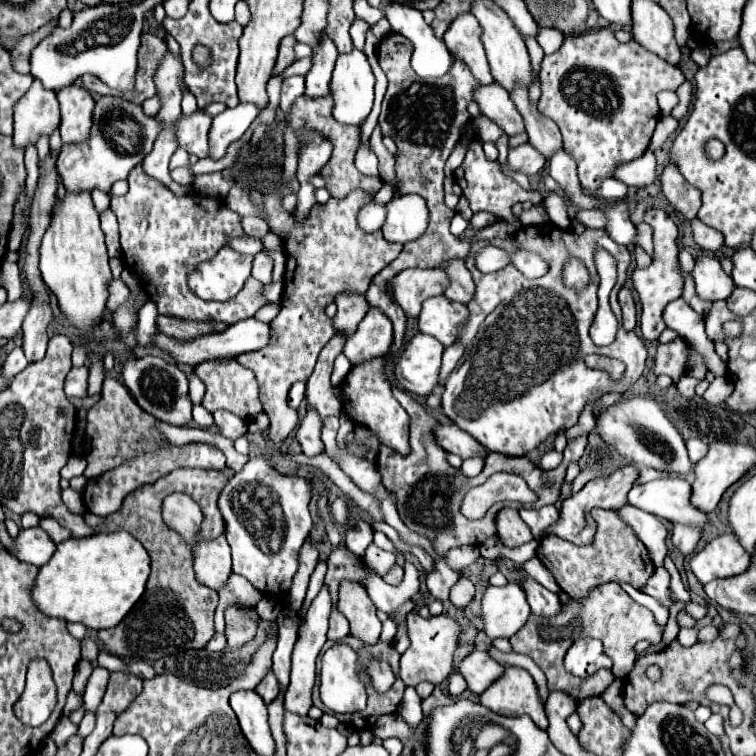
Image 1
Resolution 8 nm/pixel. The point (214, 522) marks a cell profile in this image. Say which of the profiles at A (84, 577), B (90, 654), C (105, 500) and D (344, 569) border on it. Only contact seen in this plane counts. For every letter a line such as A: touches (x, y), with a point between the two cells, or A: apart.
A: touches (147, 578)
B: touches (98, 642)
C: touches (150, 483)
D: apart

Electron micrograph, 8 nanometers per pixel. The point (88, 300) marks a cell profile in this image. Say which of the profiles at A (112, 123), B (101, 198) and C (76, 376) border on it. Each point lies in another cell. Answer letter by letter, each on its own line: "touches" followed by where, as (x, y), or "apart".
A: touches (78, 191)
B: touches (94, 203)
C: apart

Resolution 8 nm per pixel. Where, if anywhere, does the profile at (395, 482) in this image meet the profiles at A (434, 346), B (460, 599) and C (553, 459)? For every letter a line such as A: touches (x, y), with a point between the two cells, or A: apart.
A: touches (404, 389)
B: touches (452, 586)
C: touches (550, 469)

